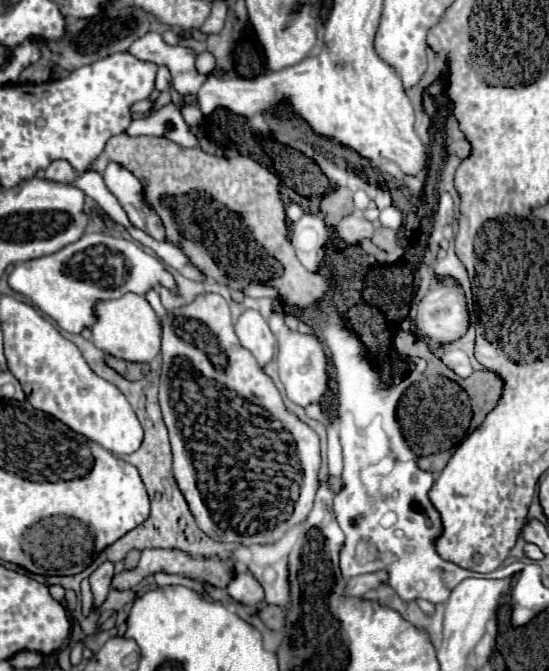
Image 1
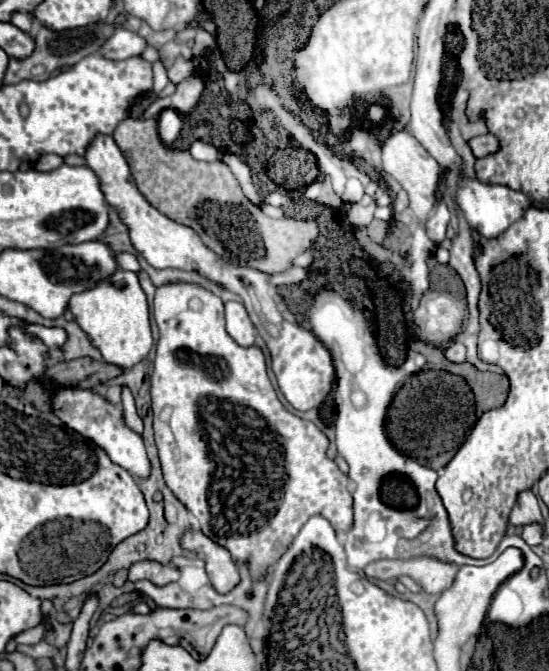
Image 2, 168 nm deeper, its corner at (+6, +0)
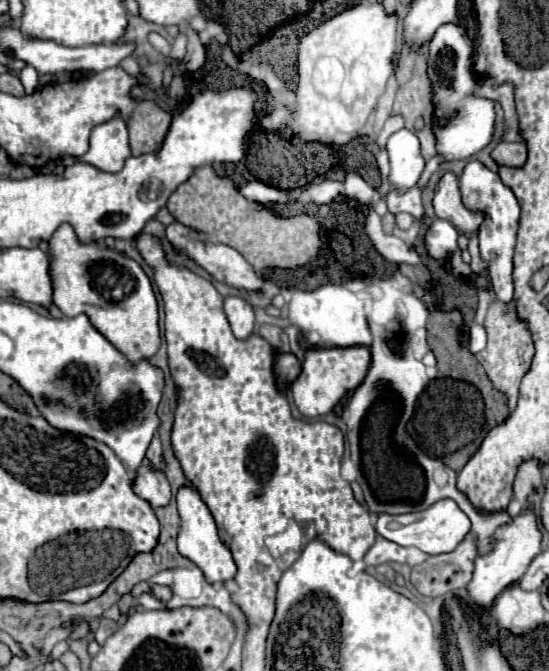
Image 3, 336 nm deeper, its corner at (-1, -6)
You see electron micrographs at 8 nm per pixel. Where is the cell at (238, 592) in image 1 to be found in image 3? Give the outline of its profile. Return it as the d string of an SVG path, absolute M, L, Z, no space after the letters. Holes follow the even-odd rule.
M179 487L177 491L177 507L179 507L179 517L181 517L181 531L179 531L179 553L191 559L205 575L209 583L217 581L231 581L235 577L235 561L229 553L229 549L221 543L215 527L215 519L209 511L209 507L203 503L199 491L195 487Z

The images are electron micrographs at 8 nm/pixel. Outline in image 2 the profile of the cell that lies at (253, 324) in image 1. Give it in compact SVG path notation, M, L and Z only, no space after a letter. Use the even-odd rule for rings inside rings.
M226 303L226 331L242 347L252 347L256 341L256 329L242 303Z

